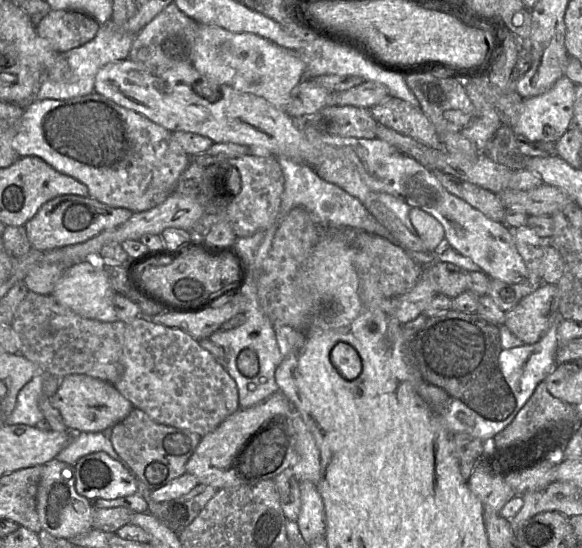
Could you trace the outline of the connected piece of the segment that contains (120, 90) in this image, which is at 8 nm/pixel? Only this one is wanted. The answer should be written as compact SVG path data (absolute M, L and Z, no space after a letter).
M131 59L103 66L95 78L95 91L133 110L170 132L200 134L213 143L235 143L266 150L267 155L285 157L315 167L324 158L344 158L356 168L367 188L363 202L373 192L386 193L433 216L443 227L449 246L471 259L493 280L516 284L528 275L517 251L512 228L488 218L470 204L449 193L433 170L379 138L322 135L310 126L300 131L295 120L264 98L214 82L192 64L156 69Z

